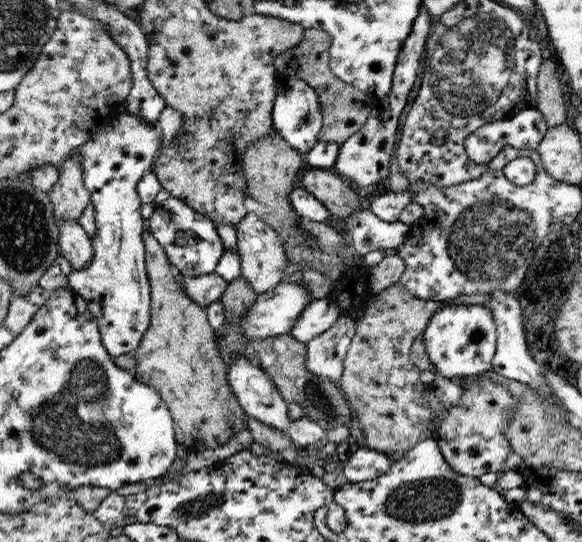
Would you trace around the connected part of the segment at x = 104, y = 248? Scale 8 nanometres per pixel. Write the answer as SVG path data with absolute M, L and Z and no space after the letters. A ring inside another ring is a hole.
M124 109L114 120L103 126L95 136L81 146L83 184L90 191L90 202L94 206L96 233L92 239L93 258L85 267L72 269L68 277L71 290L81 295L87 303L88 310L98 321L98 329L107 350L116 357L133 353L142 342L147 329L150 328L149 307L150 277L146 270L146 248L143 248L143 218L141 218L141 199L137 196L137 184L147 172L150 164L160 150L161 133L155 124L144 122L138 114Z

